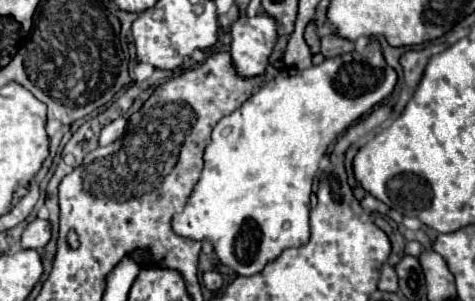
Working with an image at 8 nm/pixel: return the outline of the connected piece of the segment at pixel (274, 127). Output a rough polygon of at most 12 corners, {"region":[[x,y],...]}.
{"region":[[379,44],[221,118],[171,228],[253,276],[309,240],[327,146],[387,98]]}

